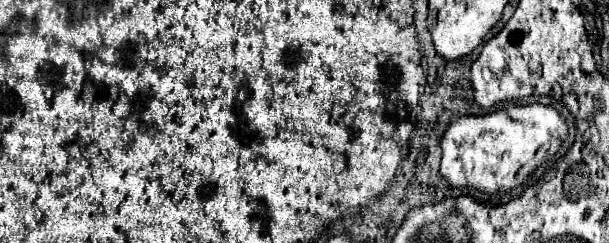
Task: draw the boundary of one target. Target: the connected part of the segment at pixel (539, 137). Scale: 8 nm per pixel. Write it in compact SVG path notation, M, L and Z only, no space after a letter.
M540 103L508 105L488 115L454 115L440 139L440 175L450 187L472 187L488 197L504 195L522 187L538 167L554 159L566 137L566 119Z

